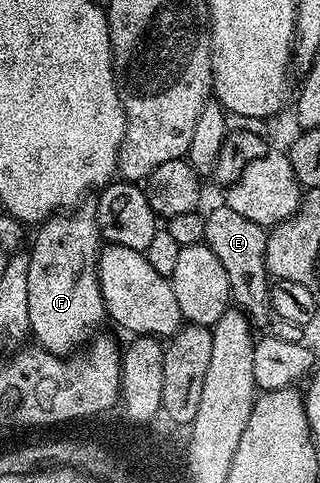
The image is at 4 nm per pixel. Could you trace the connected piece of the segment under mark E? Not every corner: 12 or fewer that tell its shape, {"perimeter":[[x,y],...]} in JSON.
{"perimeter":[[218,206],[203,243],[250,321],[270,315],[266,229]]}

